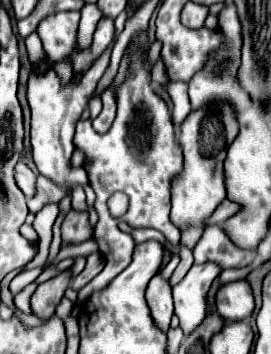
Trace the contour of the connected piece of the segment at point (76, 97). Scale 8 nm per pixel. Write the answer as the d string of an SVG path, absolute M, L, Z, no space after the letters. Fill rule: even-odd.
M108 47L108 51L104 51L104 55L96 61L96 65L94 65L94 69L90 69L90 73L82 75L80 79L70 79L68 83L62 83L54 65L50 65L48 69L36 67L30 73L28 103L32 109L30 141L32 141L32 151L34 151L34 163L42 175L50 177L58 185L72 187L76 183L80 183L80 185L88 183L84 169L70 167L70 157L74 153L74 133L76 133L74 129L76 129L76 123L82 119L82 113L88 109L90 97L92 97L100 77L104 75L104 71L110 65L110 53L112 53L112 47Z

